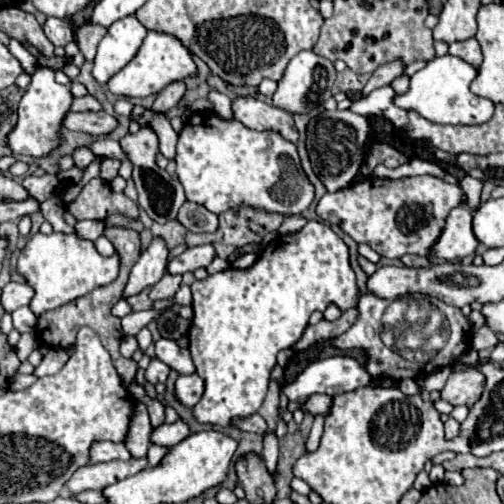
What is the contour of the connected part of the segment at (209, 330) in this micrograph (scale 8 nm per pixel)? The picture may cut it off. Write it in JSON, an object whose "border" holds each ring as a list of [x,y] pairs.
{"border":[[[308,221],[298,233],[278,235],[266,245],[256,263],[248,269],[224,269],[208,275],[202,281],[192,283],[192,309],[194,319],[188,331],[188,349],[192,353],[196,373],[204,379],[206,391],[198,405],[192,409],[200,423],[230,425],[232,417],[248,417],[256,413],[266,397],[270,371],[276,365],[276,355],[282,349],[292,347],[308,325],[314,311],[324,311],[334,303],[340,311],[356,307],[360,289],[356,275],[350,267],[348,245],[338,237],[330,225],[320,221]]]}

